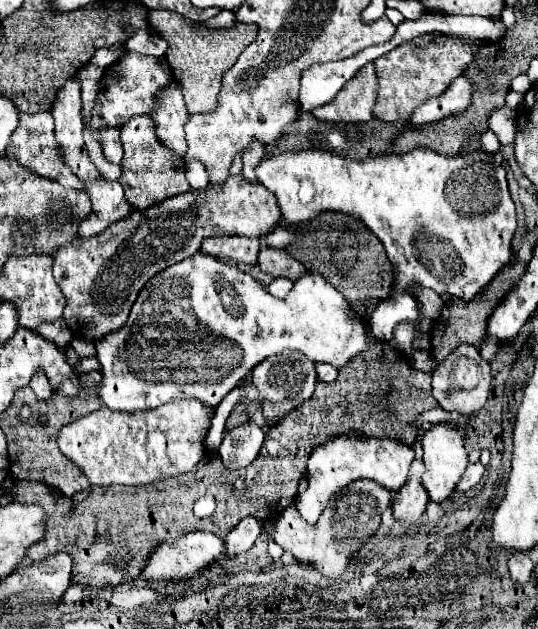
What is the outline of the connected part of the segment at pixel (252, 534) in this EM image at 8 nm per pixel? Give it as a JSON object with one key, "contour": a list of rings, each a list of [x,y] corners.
{"contour":[[[244,517],[224,539],[224,547],[228,547],[228,551],[232,551],[232,555],[240,555],[244,551],[248,551],[254,541],[258,539],[262,531],[262,523],[256,517]]]}

